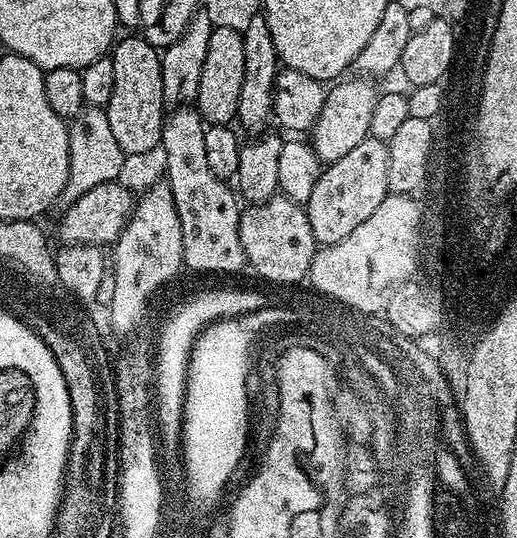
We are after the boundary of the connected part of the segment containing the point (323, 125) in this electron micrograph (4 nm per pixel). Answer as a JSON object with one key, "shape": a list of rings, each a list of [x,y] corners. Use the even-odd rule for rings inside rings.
{"shape":[[[364,76],[355,77],[345,77],[327,87],[322,112],[318,112],[318,120],[310,131],[312,150],[319,156],[321,163],[342,160],[346,152],[351,152],[371,135],[371,117],[378,97],[377,83]]]}

